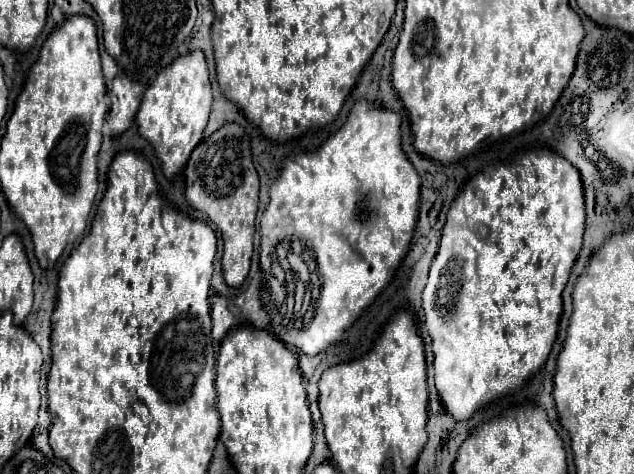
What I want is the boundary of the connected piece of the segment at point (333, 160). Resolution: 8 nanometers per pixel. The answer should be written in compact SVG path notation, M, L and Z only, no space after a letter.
M357 101L347 123L335 133L331 135L323 147L315 153L299 153L297 157L287 157L285 159L285 165L275 181L275 185L271 187L269 195L271 195L271 201L261 217L261 257L259 257L260 266L263 267L263 271L271 272L271 253L275 250L276 246L284 239L291 240L293 237L299 238L304 247L308 247L311 255L316 259L317 271L320 276L321 287L320 295L317 301L317 309L315 309L315 319L311 319L311 323L307 323L307 327L303 331L297 331L297 333L285 333L285 327L283 323L275 325L273 323L273 333L289 347L295 347L295 351L303 353L303 355L319 355L321 351L325 351L327 347L331 345L341 345L347 341L347 329L371 307L371 303L379 297L379 293L383 291L383 287L387 287L387 283L393 281L393 275L399 267L399 263L403 261L403 257L407 255L409 251L409 243L411 243L411 237L413 237L413 231L415 231L415 217L417 217L417 207L419 207L419 187L421 187L421 181L419 181L419 175L415 171L415 167L411 165L411 161L405 157L403 149L401 149L401 131L399 131L399 125L401 125L401 119L397 113L393 111L387 111L387 109L373 109L367 101Z

